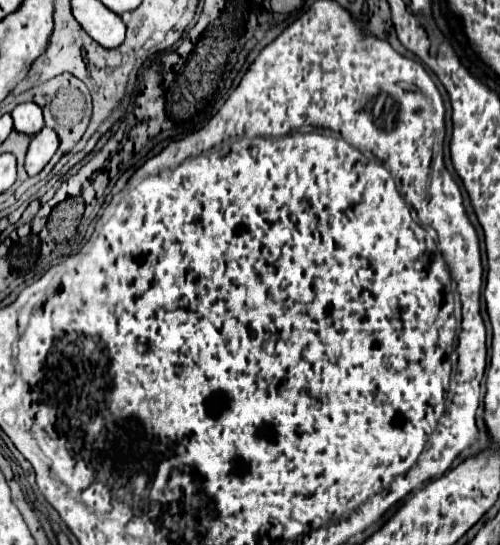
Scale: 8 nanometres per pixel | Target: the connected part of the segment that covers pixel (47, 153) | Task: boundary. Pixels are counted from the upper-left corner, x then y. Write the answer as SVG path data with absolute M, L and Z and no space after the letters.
M43 127L39 133L35 133L31 137L29 151L25 157L25 171L29 175L37 175L49 163L49 159L57 151L57 147L59 147L57 133L49 127Z

